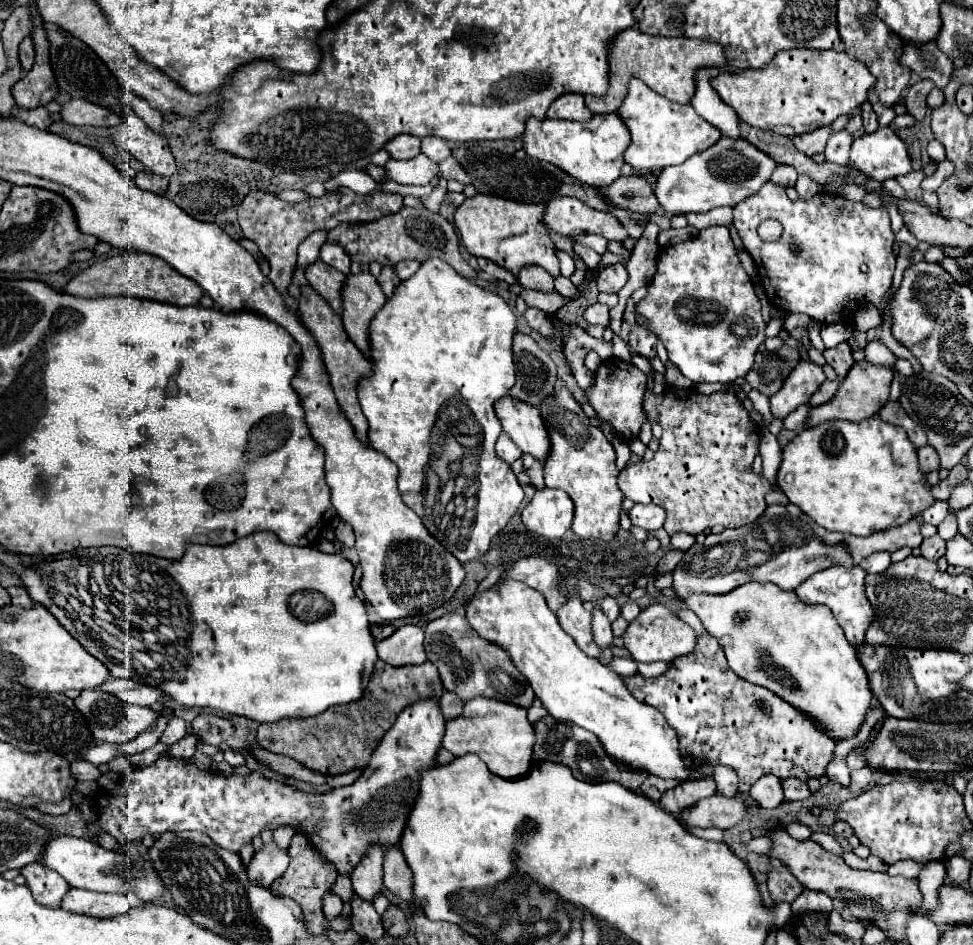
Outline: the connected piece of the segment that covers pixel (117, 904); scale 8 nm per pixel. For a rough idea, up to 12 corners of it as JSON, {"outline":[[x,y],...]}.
{"outline":[[71,889],[61,909],[113,919],[143,907],[133,893]]}

